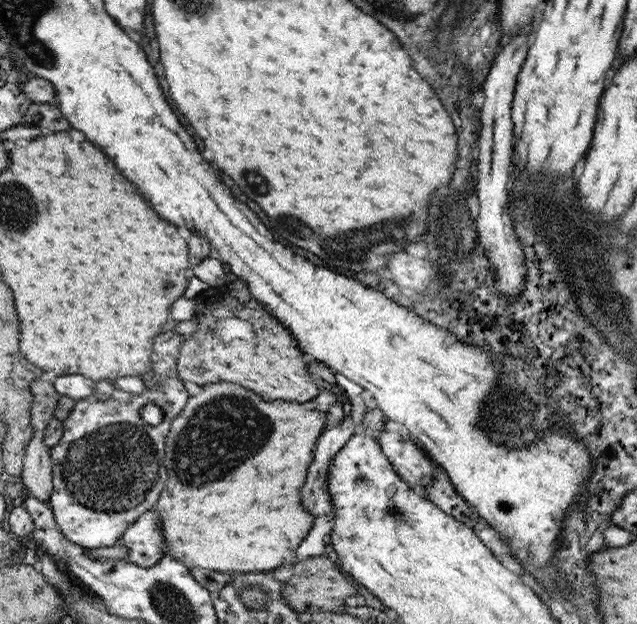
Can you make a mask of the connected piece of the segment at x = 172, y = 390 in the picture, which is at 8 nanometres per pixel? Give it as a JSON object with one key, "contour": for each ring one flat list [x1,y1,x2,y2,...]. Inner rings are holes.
{"contour":[[170,331,154,338,154,366,146,376,140,376,146,386,145,392,133,395,116,387,112,380,98,380,94,393,88,398,75,401,67,419,62,422,62,438,49,448,53,464,53,492,48,504,58,528,73,544,84,549,114,547,124,537,129,525,134,524,148,510,153,510,158,503,160,492,164,491,164,484,168,481,165,465,166,436,169,435,172,421,189,400,184,382,177,375,181,343,186,337,188,336],[147,404,159,406,164,413,164,420,158,426,146,424,142,420,141,410]]}

